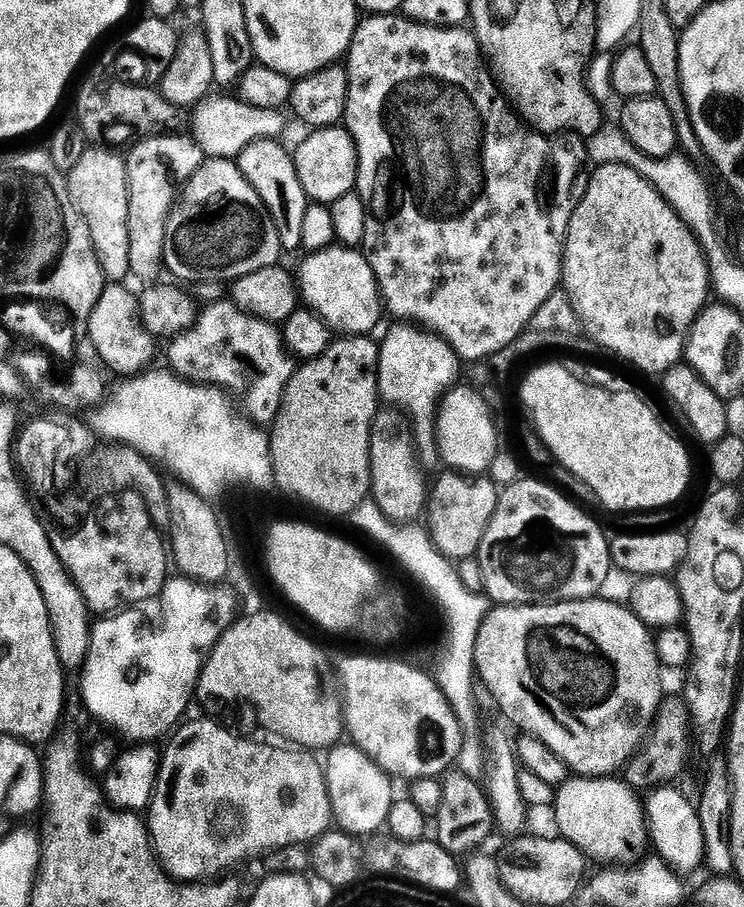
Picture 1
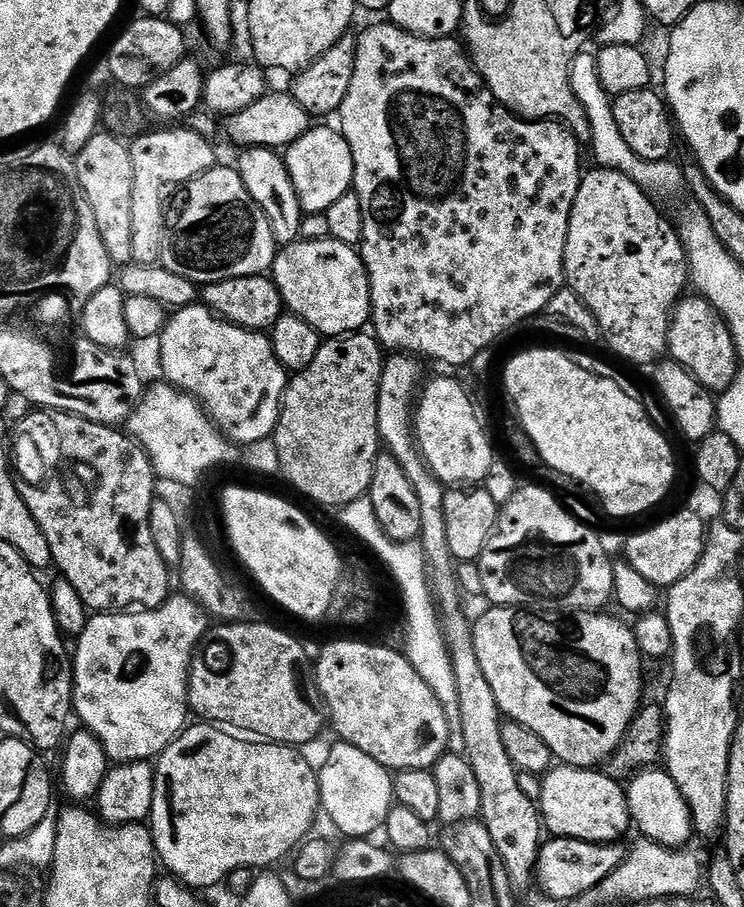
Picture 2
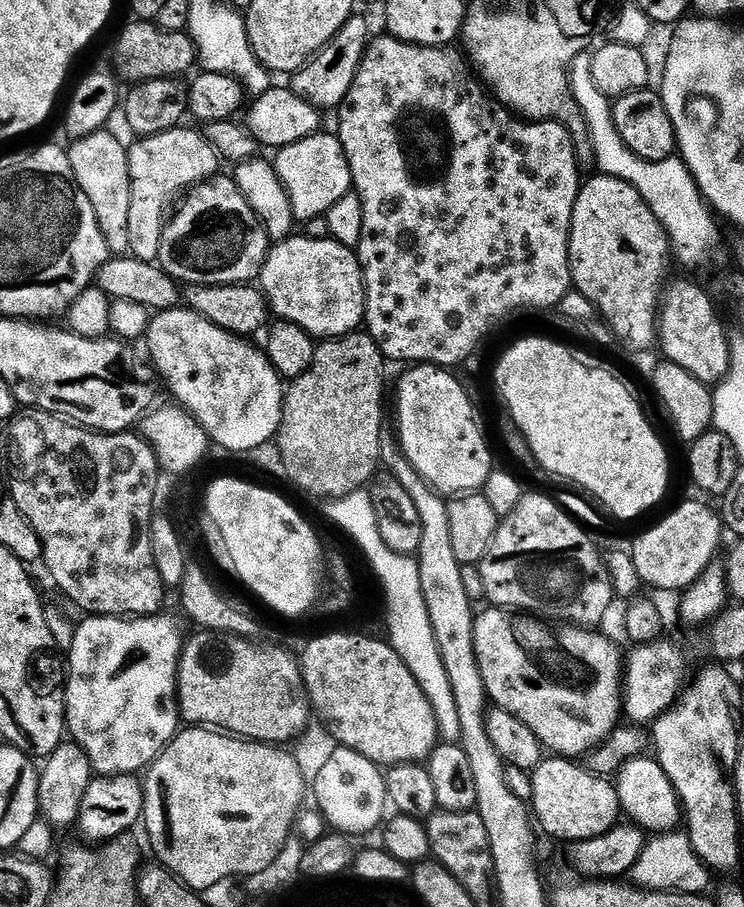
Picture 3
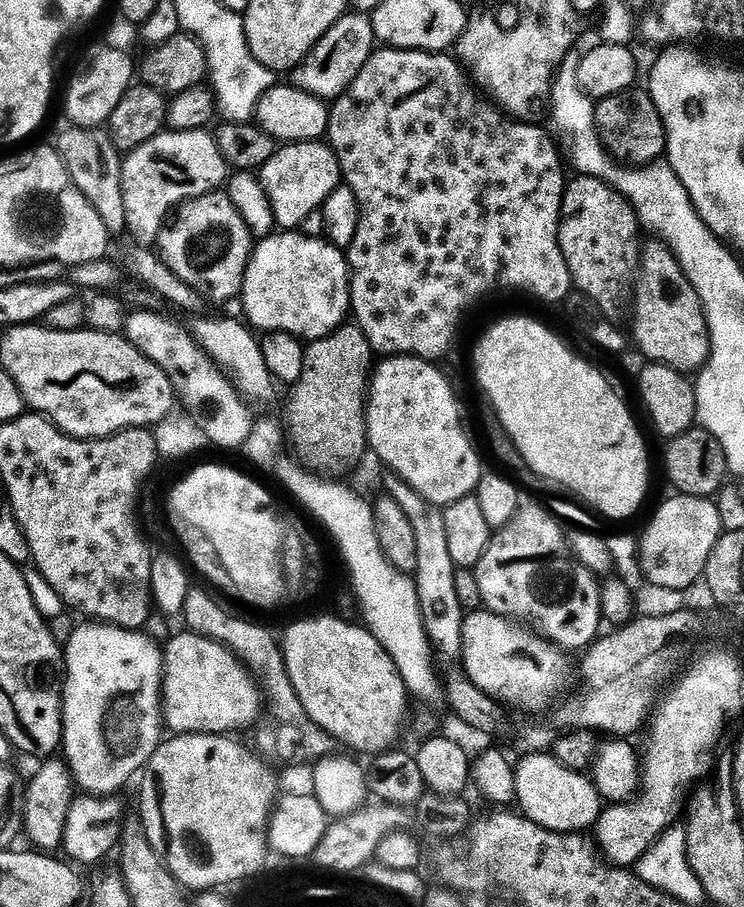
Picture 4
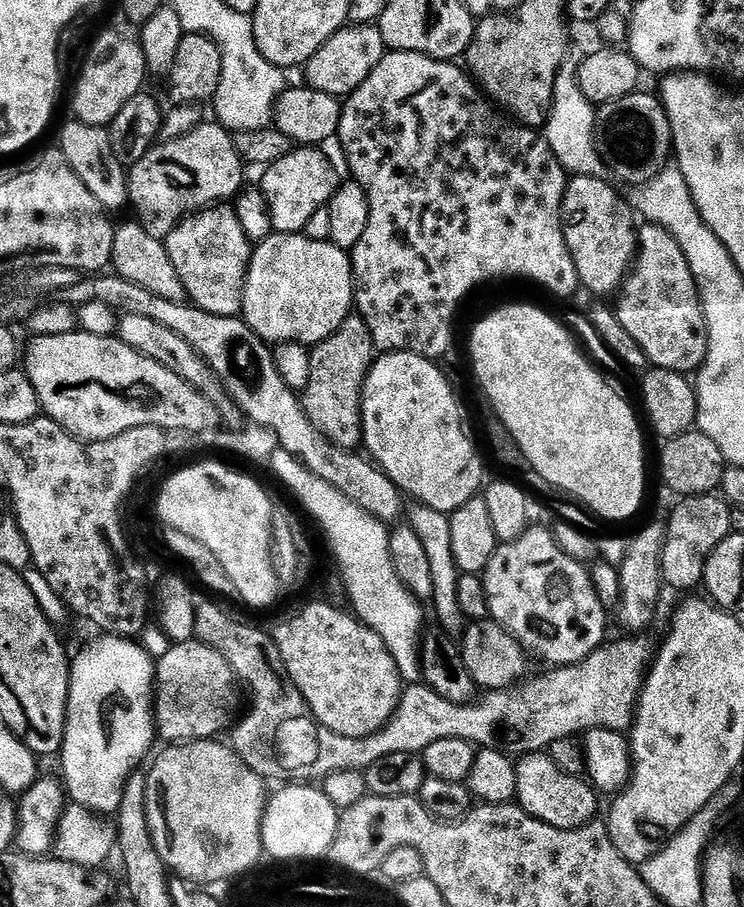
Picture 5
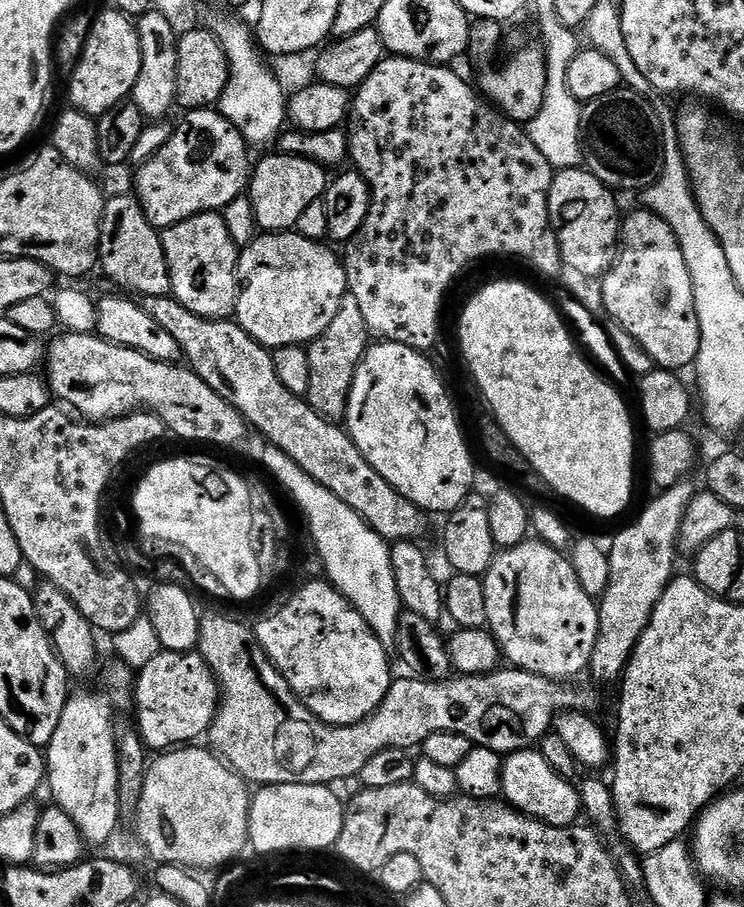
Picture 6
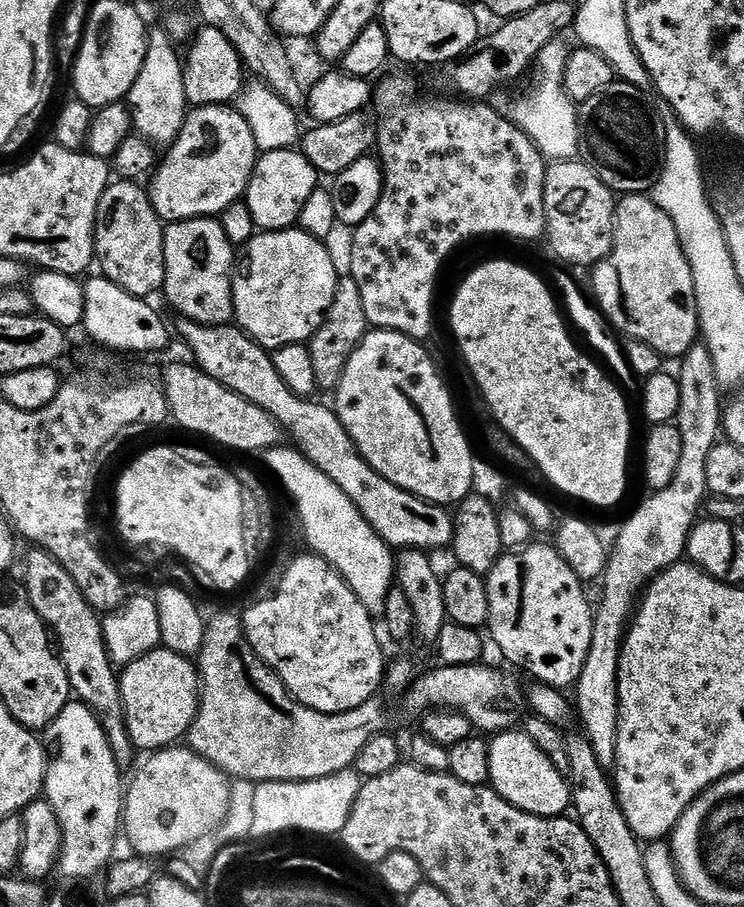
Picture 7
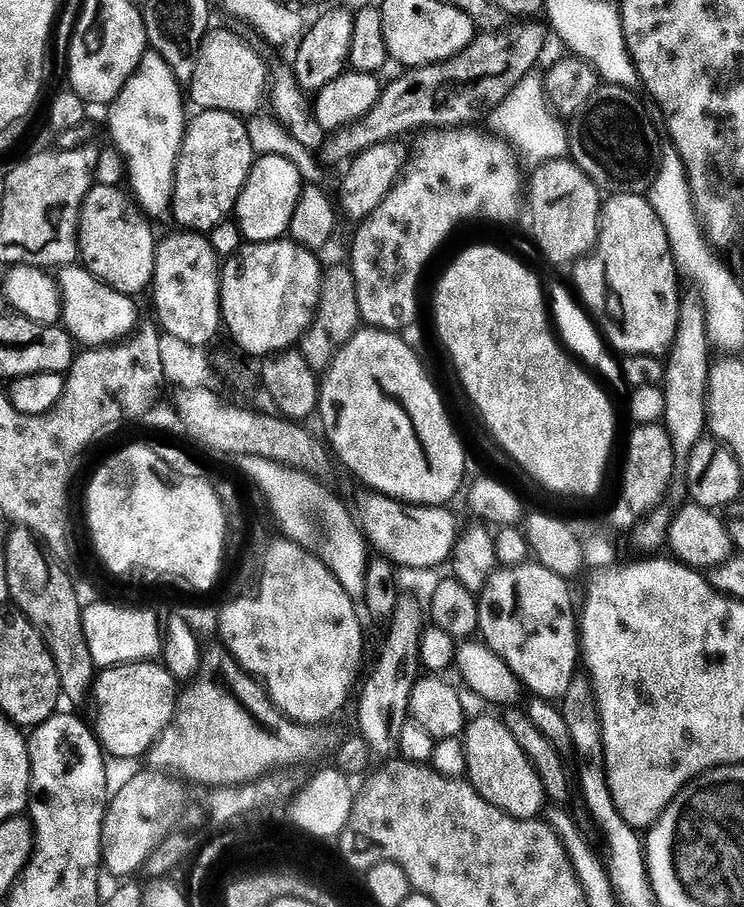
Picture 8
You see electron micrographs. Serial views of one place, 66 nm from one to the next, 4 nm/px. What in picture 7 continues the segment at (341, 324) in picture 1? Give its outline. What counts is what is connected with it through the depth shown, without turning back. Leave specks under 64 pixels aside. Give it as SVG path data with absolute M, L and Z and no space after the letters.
M293 226L285 228L283 232L260 232L253 235L252 239L246 245L248 253L244 256L244 261L239 261L238 275L232 281L232 310L234 313L235 323L241 332L252 338L261 348L265 350L275 350L277 348L285 348L291 344L307 345L311 341L312 335L324 325L324 317L327 316L330 306L336 297L336 285L338 283L338 275L336 276L336 264L332 261L332 256L328 253L327 243L314 239L308 232L301 230L299 227Z

